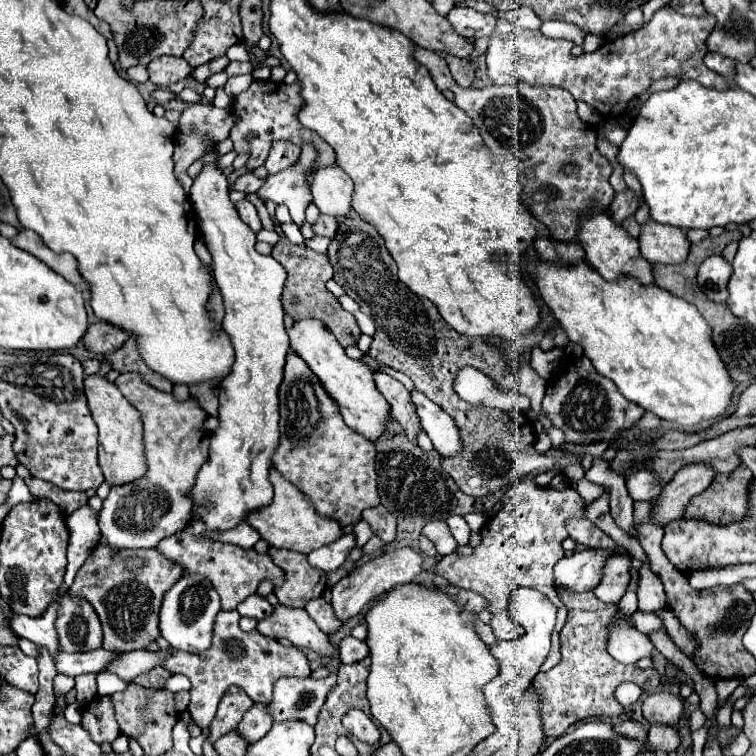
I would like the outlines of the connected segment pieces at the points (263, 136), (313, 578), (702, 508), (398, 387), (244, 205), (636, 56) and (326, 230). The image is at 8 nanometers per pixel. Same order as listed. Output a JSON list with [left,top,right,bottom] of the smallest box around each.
[[229,81,335,171],[269,547,327,607],[685,465,753,525],[373,373,421,445],[237,201,261,233],[487,7,729,119],[313,215,337,239]]

